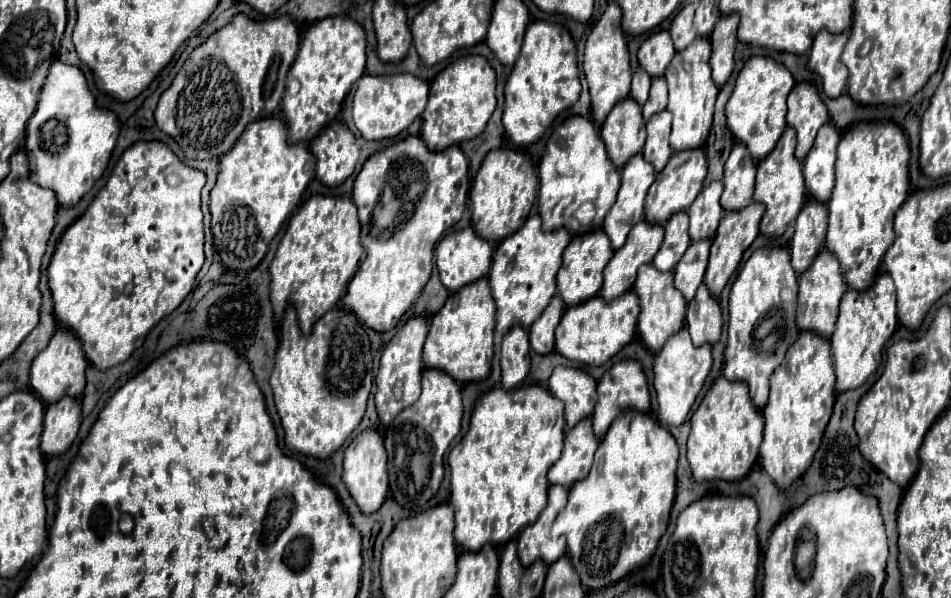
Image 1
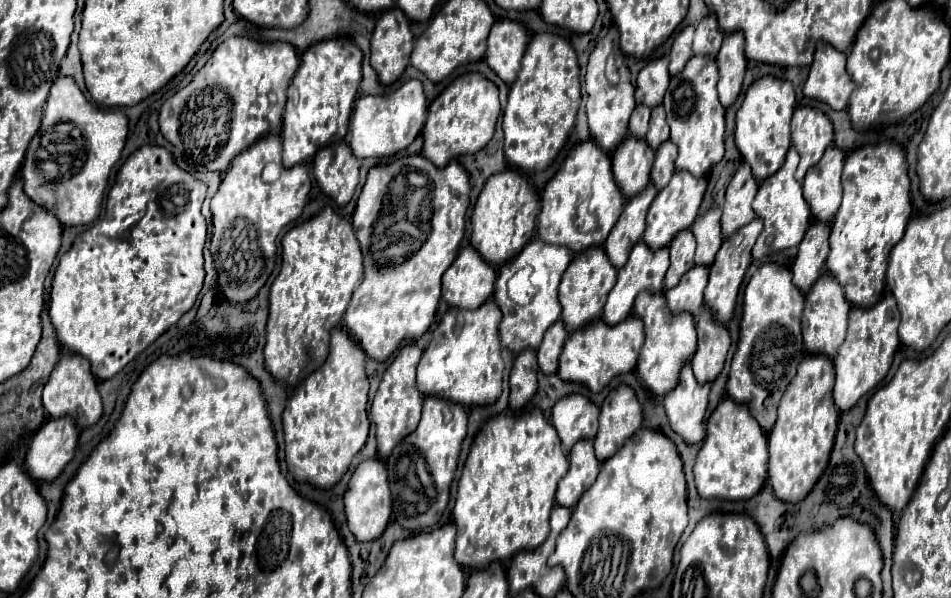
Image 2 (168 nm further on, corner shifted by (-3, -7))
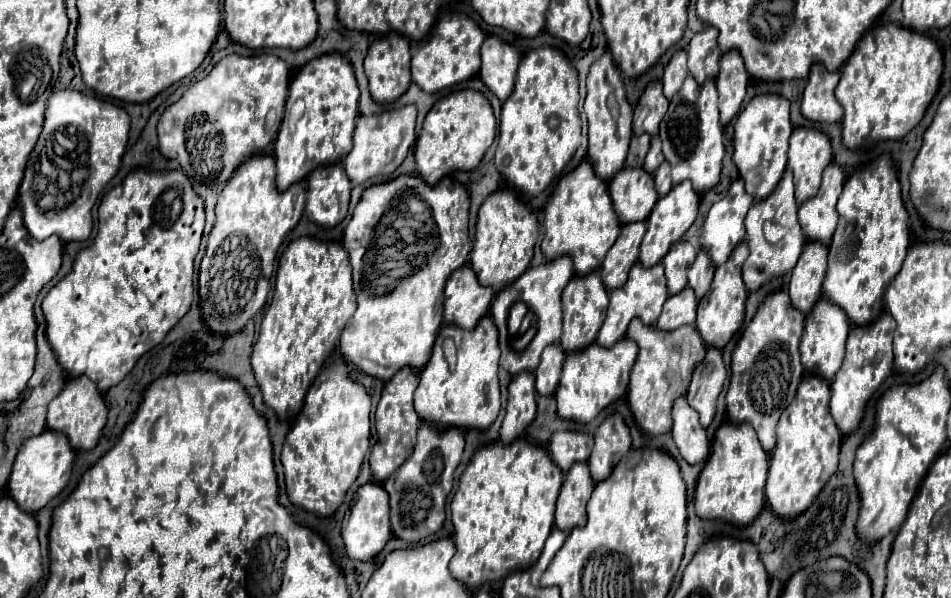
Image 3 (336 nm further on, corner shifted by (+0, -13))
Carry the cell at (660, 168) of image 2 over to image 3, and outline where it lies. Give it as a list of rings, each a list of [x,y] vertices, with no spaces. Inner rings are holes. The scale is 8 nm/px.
[[[664,161],[658,171],[654,173],[654,183],[656,183],[656,191],[660,197],[664,197],[670,189],[672,189],[672,181],[670,181],[670,163]]]

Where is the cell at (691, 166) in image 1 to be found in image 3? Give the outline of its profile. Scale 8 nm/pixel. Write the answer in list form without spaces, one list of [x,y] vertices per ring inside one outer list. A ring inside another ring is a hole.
[[[684,181],[684,183],[674,185],[674,189],[668,195],[658,199],[654,211],[648,217],[648,229],[646,229],[646,235],[644,235],[642,245],[640,245],[640,263],[644,267],[658,265],[662,261],[662,257],[668,253],[668,249],[676,241],[680,241],[682,235],[690,229],[696,215],[698,215],[698,193],[694,191],[692,183]]]

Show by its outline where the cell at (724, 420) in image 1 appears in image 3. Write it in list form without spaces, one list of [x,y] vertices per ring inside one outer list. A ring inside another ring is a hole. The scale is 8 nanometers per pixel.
[[[722,425],[716,433],[712,453],[698,477],[694,505],[700,519],[722,519],[726,523],[746,527],[764,509],[764,485],[768,475],[768,455],[760,447],[760,441],[748,425]]]

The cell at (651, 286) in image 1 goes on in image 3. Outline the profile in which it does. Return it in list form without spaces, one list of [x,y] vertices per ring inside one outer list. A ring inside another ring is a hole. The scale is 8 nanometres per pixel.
[[[632,319],[632,323],[628,325],[626,337],[636,341],[638,345],[638,357],[636,357],[636,367],[632,367],[632,375],[630,375],[630,391],[628,391],[628,403],[632,409],[632,415],[636,419],[636,425],[648,433],[648,435],[664,435],[672,429],[672,403],[680,397],[686,395],[690,379],[692,379],[692,371],[698,363],[702,363],[704,355],[706,355],[706,343],[702,341],[700,333],[696,331],[694,325],[684,325],[676,331],[670,333],[660,333],[656,331],[656,327],[652,325],[644,325],[640,319]]]

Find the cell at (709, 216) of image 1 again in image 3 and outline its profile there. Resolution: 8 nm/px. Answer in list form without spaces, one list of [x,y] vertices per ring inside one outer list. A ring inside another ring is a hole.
[[[698,251],[698,257],[688,273],[688,285],[694,289],[696,299],[702,299],[708,293],[708,287],[714,279],[714,263],[710,261],[710,257],[704,251]]]

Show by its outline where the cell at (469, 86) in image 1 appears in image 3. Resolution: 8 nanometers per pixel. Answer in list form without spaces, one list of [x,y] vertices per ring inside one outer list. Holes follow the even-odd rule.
[[[474,89],[450,93],[448,97],[434,103],[434,107],[430,109],[430,113],[424,119],[424,127],[422,127],[420,137],[416,141],[418,153],[414,149],[416,175],[420,175],[428,185],[436,185],[442,177],[446,177],[454,171],[472,171],[482,161],[482,157],[484,157],[486,149],[492,145],[494,137],[496,137],[496,119],[494,119],[494,113],[492,113],[488,99],[480,91],[474,91]]]

